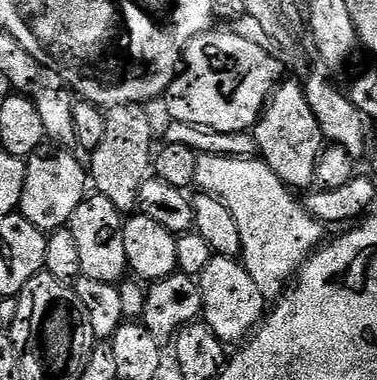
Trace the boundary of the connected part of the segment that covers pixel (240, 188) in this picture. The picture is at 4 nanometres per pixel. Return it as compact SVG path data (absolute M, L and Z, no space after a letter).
M200 155L195 184L200 193L214 196L236 217L246 210L247 200L251 200L251 236L249 232L249 242L244 243L241 256L248 274L252 276L265 300L267 302L278 300L307 261L307 257L324 243L324 225L315 220L298 199L295 201L291 197L294 196L292 189L283 184L281 178L277 178L277 174L273 174L273 170L269 170L269 166L261 158Z

